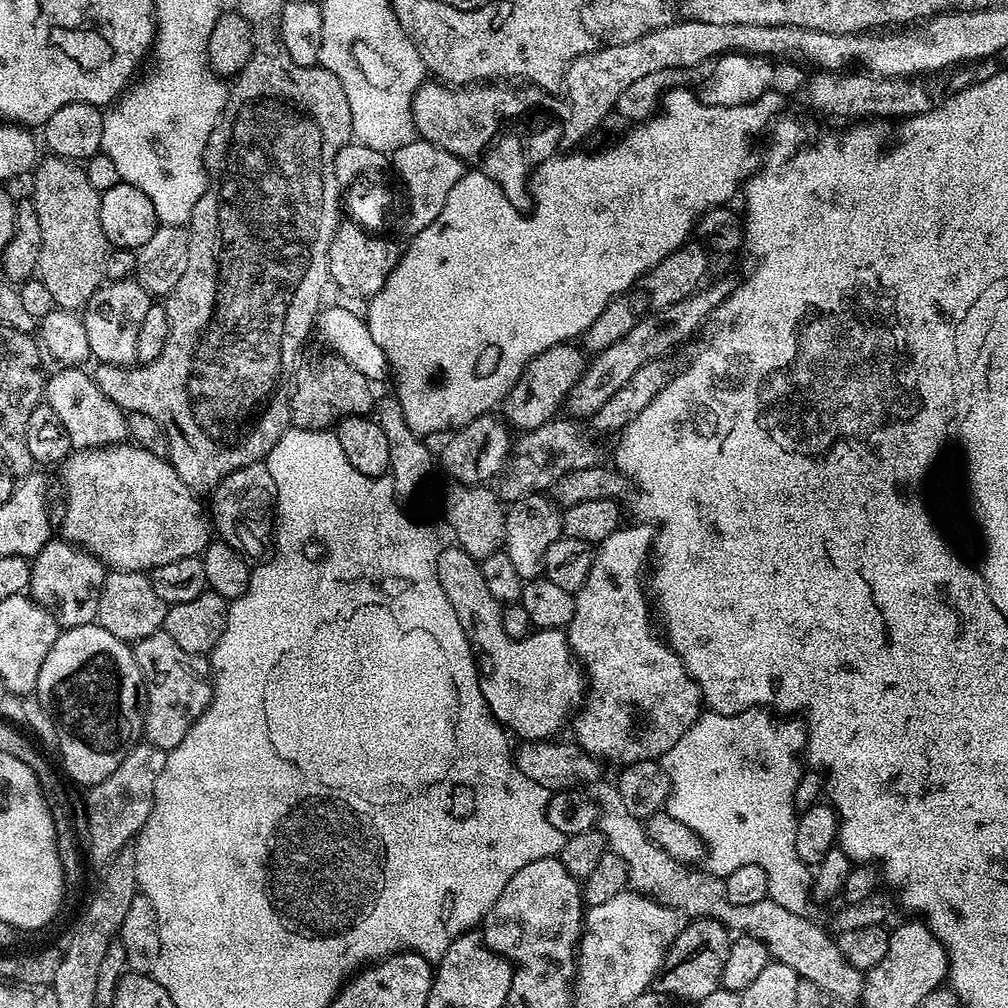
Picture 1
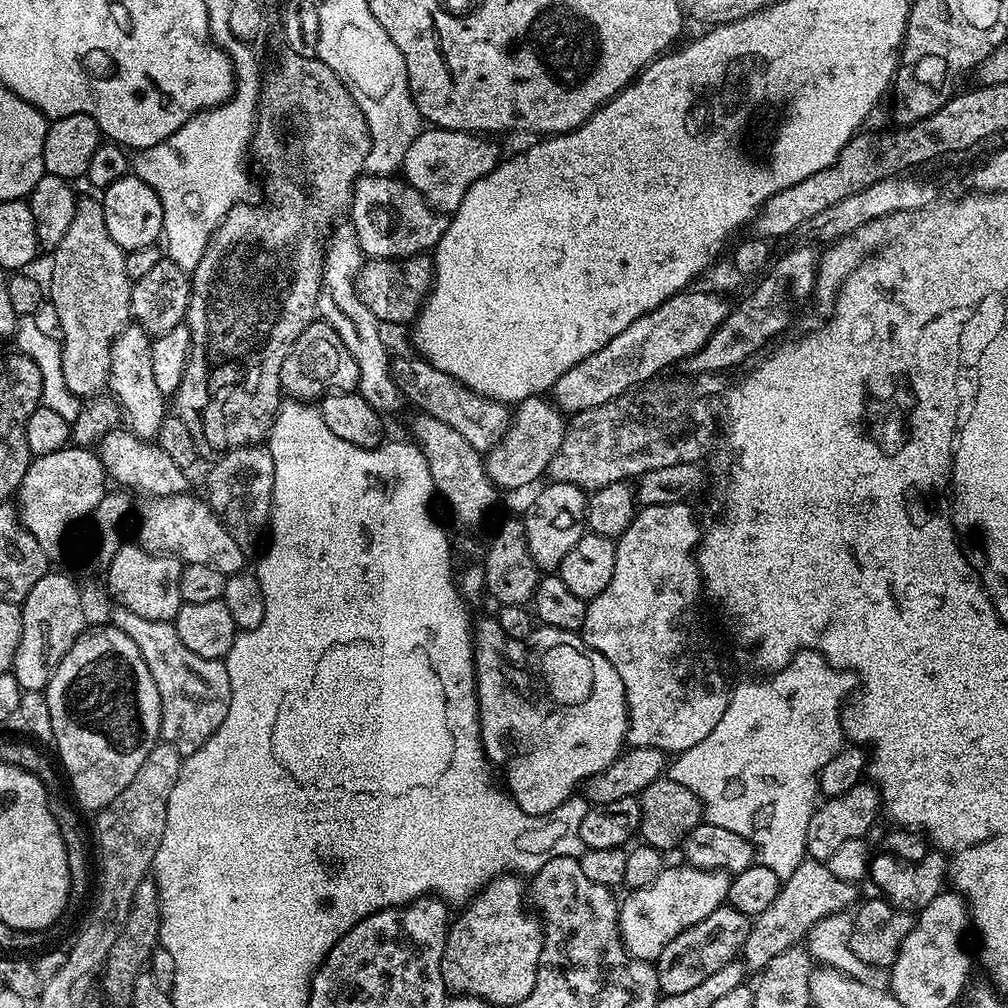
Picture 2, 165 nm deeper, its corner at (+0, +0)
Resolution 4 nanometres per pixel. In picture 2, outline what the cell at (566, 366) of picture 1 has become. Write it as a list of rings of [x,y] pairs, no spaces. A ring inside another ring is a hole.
[[[692,291],[675,292],[654,310],[630,322],[630,326],[626,326],[622,334],[610,338],[602,350],[570,366],[570,370],[566,370],[550,389],[551,399],[561,413],[575,414],[602,406],[634,387],[657,379],[663,368],[679,365],[702,350],[728,316],[730,304],[716,292]]]

